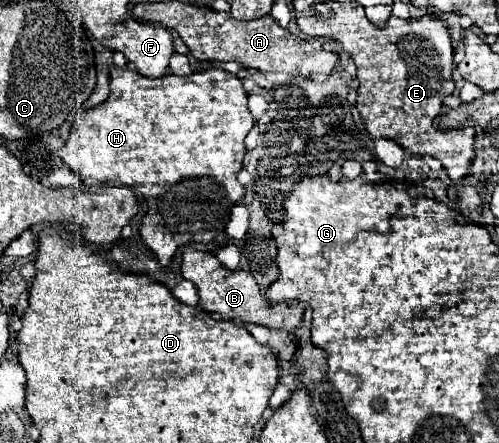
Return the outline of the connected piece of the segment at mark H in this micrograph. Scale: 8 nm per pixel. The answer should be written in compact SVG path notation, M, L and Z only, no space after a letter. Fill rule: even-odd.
M111 69L111 95L105 103L89 109L83 113L83 117L75 123L67 143L61 147L59 157L71 167L71 171L83 181L83 185L95 185L95 183L121 183L121 185L129 185L137 195L143 195L145 203L147 203L147 215L143 217L143 225L141 225L141 237L145 241L145 245L157 255L159 263L163 267L167 267L175 255L175 251L183 245L193 245L193 243L209 243L215 241L217 237L225 235L225 225L229 221L231 209L245 197L245 189L237 183L237 173L241 171L241 163L243 163L243 155L245 155L245 137L253 127L253 117L247 109L247 93L243 91L241 79L225 73L223 69L207 69L201 73L193 73L191 77L175 77L175 75L165 75L157 81L147 79L143 75L139 75L137 71L131 69Z

